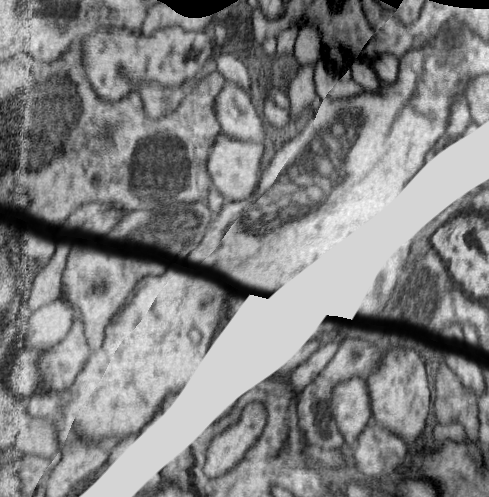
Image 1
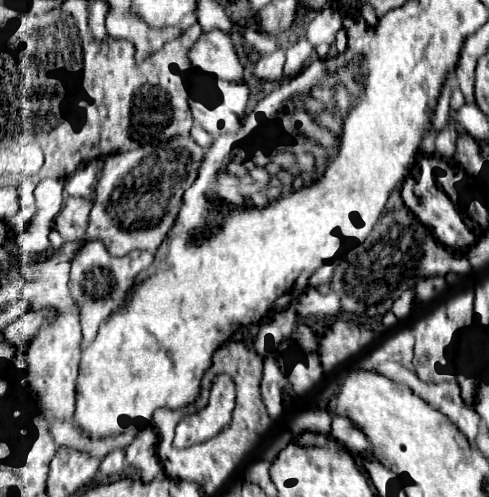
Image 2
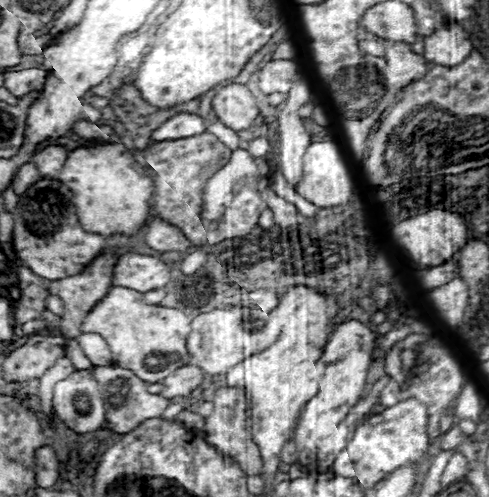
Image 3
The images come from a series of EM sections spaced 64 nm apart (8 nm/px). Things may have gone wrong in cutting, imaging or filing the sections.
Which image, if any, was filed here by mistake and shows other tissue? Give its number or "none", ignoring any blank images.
3

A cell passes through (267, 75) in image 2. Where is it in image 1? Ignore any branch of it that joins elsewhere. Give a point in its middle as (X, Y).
(276, 117)

